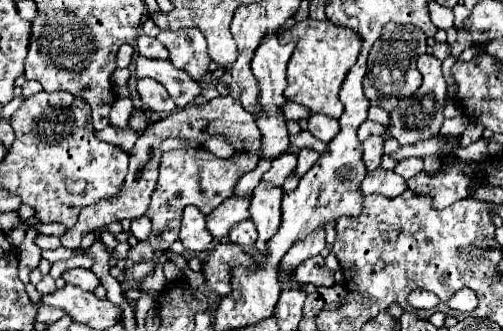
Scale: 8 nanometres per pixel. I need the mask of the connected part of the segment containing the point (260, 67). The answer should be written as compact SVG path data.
M278 32L266 34L260 42L260 46L254 50L254 58L252 58L252 72L258 80L260 92L258 92L258 106L260 110L256 112L256 124L262 132L262 148L260 148L260 162L254 170L250 170L250 174L242 174L242 178L238 180L234 194L236 198L250 198L252 190L258 186L258 182L262 180L262 176L266 174L266 170L270 170L270 164L274 158L278 158L282 152L286 152L290 148L290 138L288 138L288 130L286 130L286 118L282 112L282 106L288 102L284 96L284 88L286 88L286 62L290 58L294 50L294 44L282 44L278 40Z

